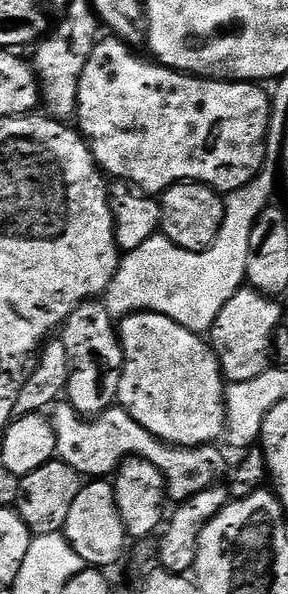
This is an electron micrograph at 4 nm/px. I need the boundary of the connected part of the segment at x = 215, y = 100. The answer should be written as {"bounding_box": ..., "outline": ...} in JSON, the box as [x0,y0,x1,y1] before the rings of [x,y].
{"bounding_box":[77,36,271,195],"outline":[[[104,36],[93,47],[93,55],[89,55],[89,63],[85,63],[85,71],[81,71],[79,80],[79,108],[77,110],[77,128],[83,135],[95,163],[108,178],[127,181],[135,188],[152,195],[162,195],[178,181],[197,181],[207,185],[220,195],[226,195],[245,187],[263,169],[267,159],[267,132],[271,118],[271,98],[262,84],[249,81],[216,81],[214,77],[196,77],[190,73],[181,73],[177,69],[168,69],[165,65],[142,61],[129,46],[115,37]]]}

